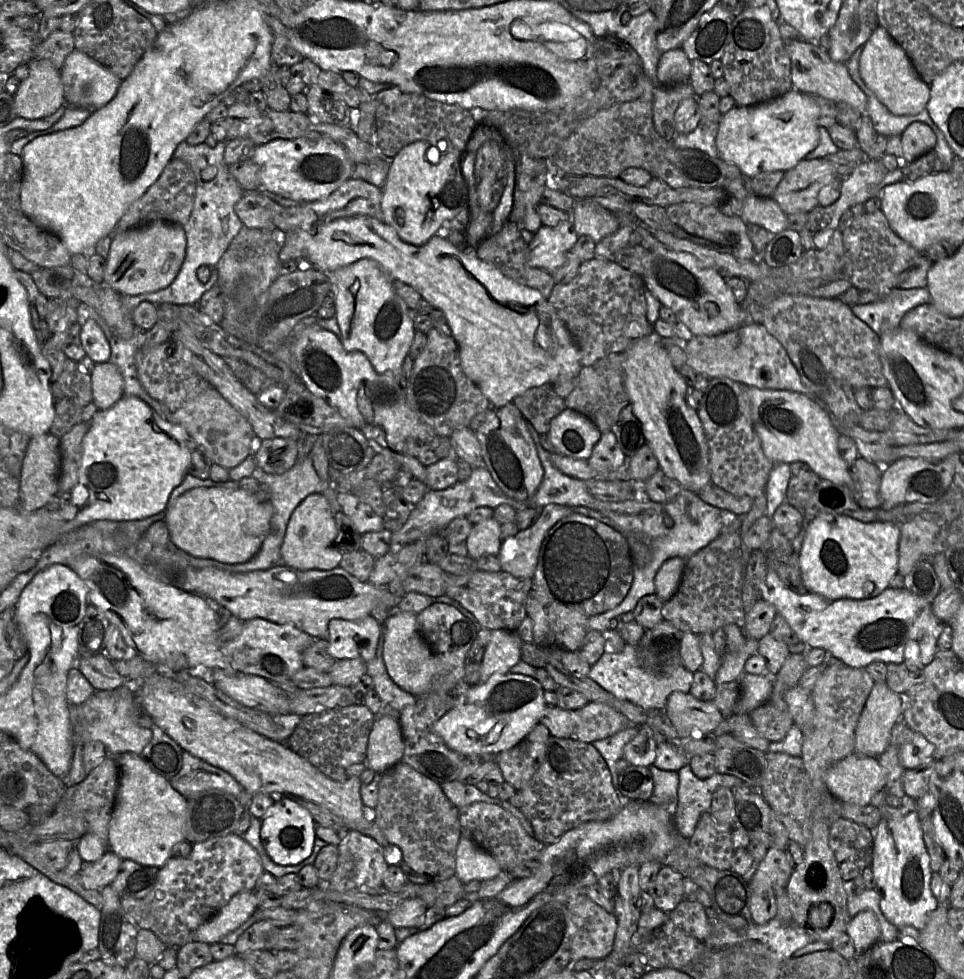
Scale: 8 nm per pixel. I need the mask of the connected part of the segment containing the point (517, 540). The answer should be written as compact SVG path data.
M549 504L543 507L530 527L502 541L497 555L501 571L517 578L533 579L545 536L556 523L572 513L575 512L569 506Z

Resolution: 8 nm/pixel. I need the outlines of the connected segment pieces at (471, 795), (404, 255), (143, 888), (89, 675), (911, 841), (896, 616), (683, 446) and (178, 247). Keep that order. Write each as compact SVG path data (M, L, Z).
M452 781L440 784L441 788L450 800L450 802L458 809L469 806L473 803L484 802L489 804L501 805L506 811L517 815L522 824L529 832L533 832L533 828L520 809L512 806L508 801L500 800L499 798L491 798L487 794L479 791L474 785L466 785L459 781Z
M369 216L346 217L323 224L315 230L294 229L286 233L282 233L279 257L282 262L289 259L302 260L304 261L304 265L313 267L322 272L343 268L361 259L372 259L384 269L393 281L400 281L413 287L424 300L429 302L435 309L440 310L444 314L451 331L451 336L457 342L459 348L461 368L464 374L489 400L491 408L500 408L510 402L513 402L516 396L522 394L530 388L544 384L553 384L560 378L577 378L582 369L578 349L565 324L560 319L557 310L549 302L548 298L544 297L538 290L516 282L515 280L505 276L491 264L482 261L477 257L475 250L468 249L466 247L465 250L458 249L445 236L436 234L425 244L417 246L403 241L395 229L383 221Z
M125 859L111 886L120 897L142 899L153 889L159 870L155 866L145 866Z
M106 654L79 656L76 665L95 690L115 690L128 684L128 680L116 671L114 661Z
M918 812L880 821L873 835L871 868L876 890L881 895L880 909L886 919L896 927L912 926L923 930L939 903L930 889L930 856L923 841Z
M768 567L764 579L760 582L761 598L772 604L777 614L789 624L795 635L809 648L822 648L830 656L840 659L851 668L865 669L874 662L885 664L905 663L906 666L923 669L934 659L938 650L937 641L946 624L941 622L932 611L932 603L904 589L884 590L876 597L854 600L827 600L822 596L808 592L796 592L786 587L777 573Z
M649 334L643 338L634 341L624 351L624 353L625 353L625 362L624 362L625 386L628 392L629 401L633 408L635 416L640 420L642 424L646 443L649 445L649 447L651 448L651 450L653 451L659 462L659 469L661 469L670 478L676 480L683 489L691 491L693 493L697 493L702 488L709 485L712 481L711 481L711 473L709 466L709 461L710 461L709 447L704 433L704 429L697 414L697 411L688 402L689 391L692 387L686 383L683 377L674 368L672 361L669 357L665 343L662 340L656 339L655 336Z
M158 220L122 232L113 238L104 284L121 296L136 296L164 289L180 272L186 256L186 245L184 228L177 223Z

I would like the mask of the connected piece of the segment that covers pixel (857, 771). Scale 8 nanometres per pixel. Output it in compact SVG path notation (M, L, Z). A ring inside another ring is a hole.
M855 752L831 765L824 774L824 783L833 797L839 802L859 806L870 804L872 796L883 790L886 782L887 773L876 758L859 755Z

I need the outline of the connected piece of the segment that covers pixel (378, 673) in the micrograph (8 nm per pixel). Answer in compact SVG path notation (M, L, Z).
M383 632L379 638L375 658L367 663L366 674L373 680L373 688L380 697L380 709L375 720L389 715L399 720L401 711L416 703L417 697L404 691L390 677L383 658Z

